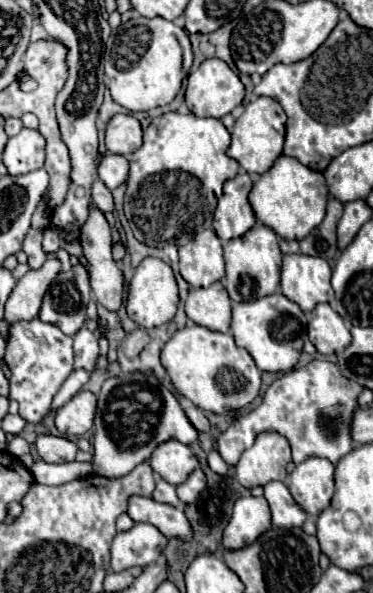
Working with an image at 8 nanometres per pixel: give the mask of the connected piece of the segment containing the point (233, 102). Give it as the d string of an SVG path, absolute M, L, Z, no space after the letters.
M207 59L199 65L197 71L189 75L187 91L185 91L185 103L197 117L215 117L221 119L223 115L231 113L237 105L241 105L245 97L245 87L239 81L239 77L229 69L229 65L221 59Z

